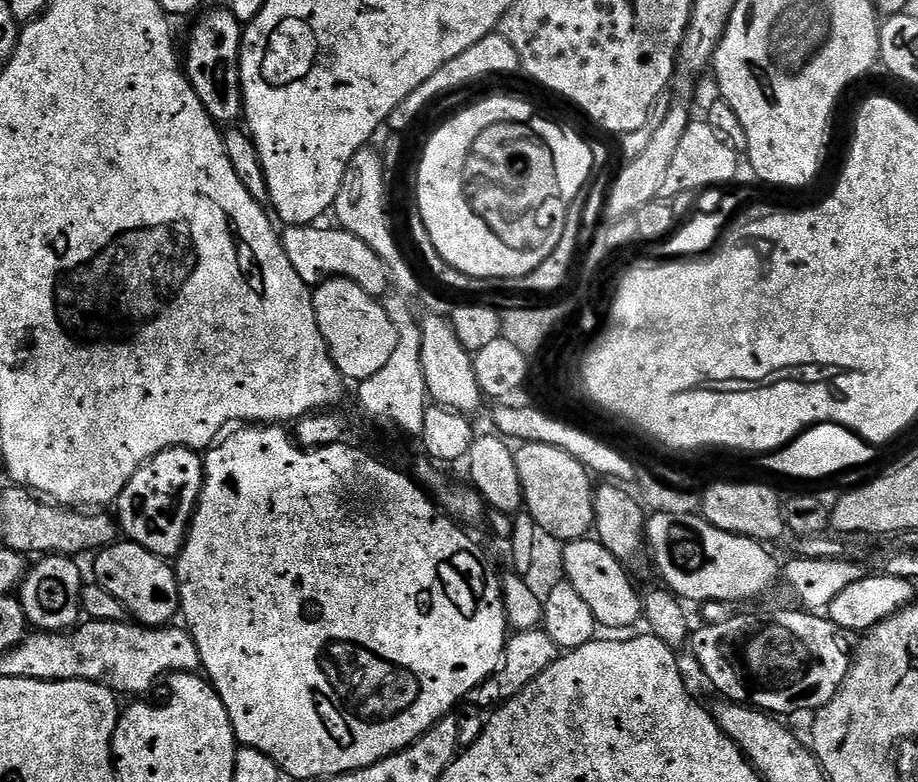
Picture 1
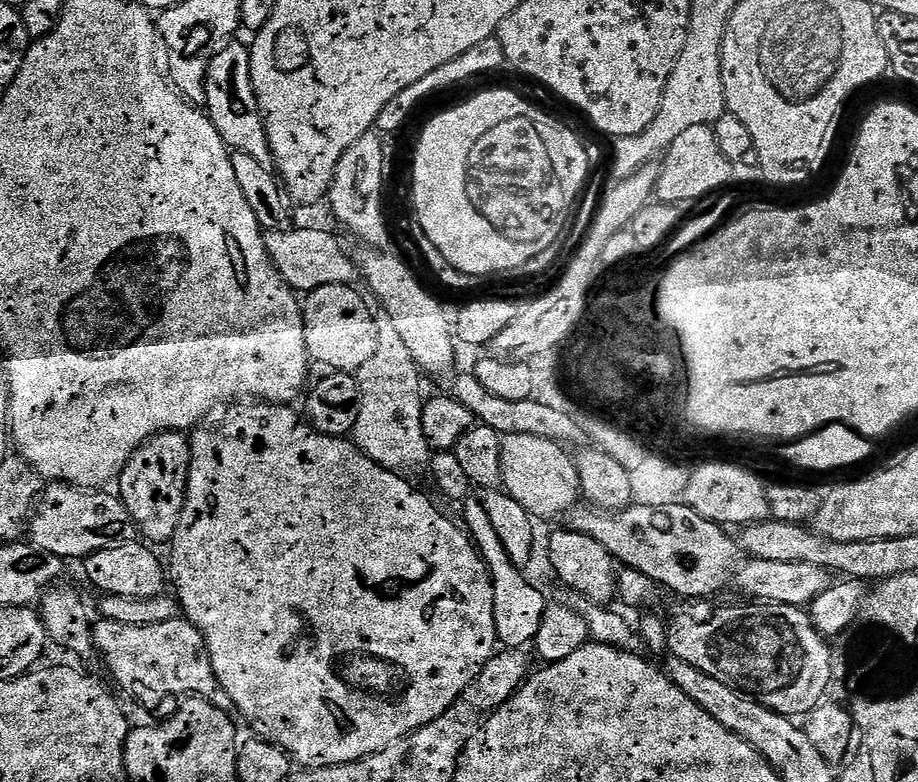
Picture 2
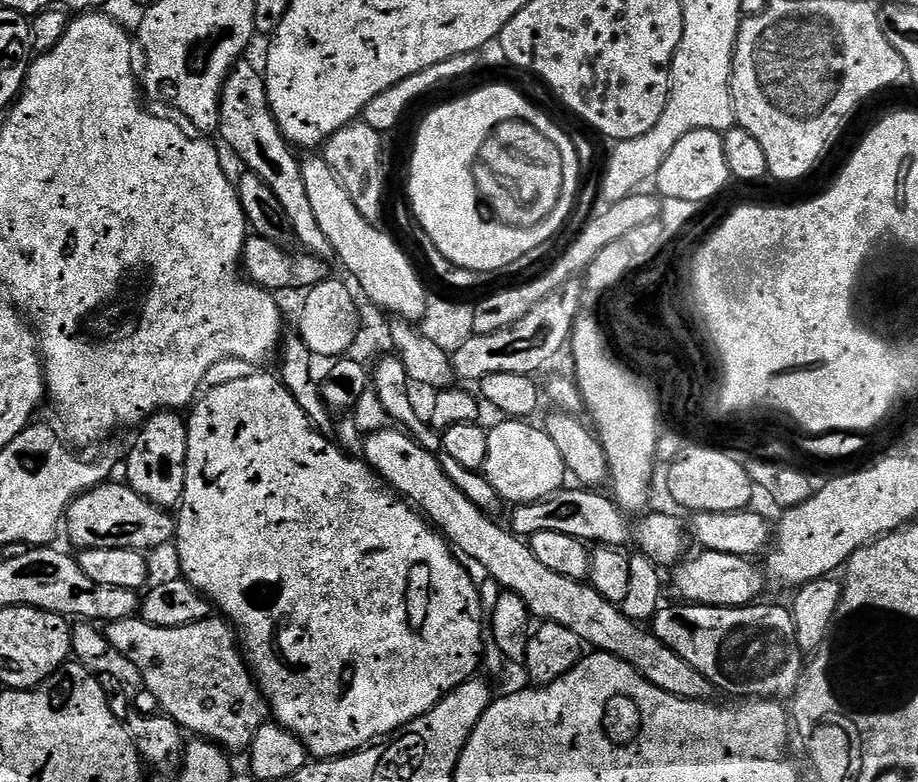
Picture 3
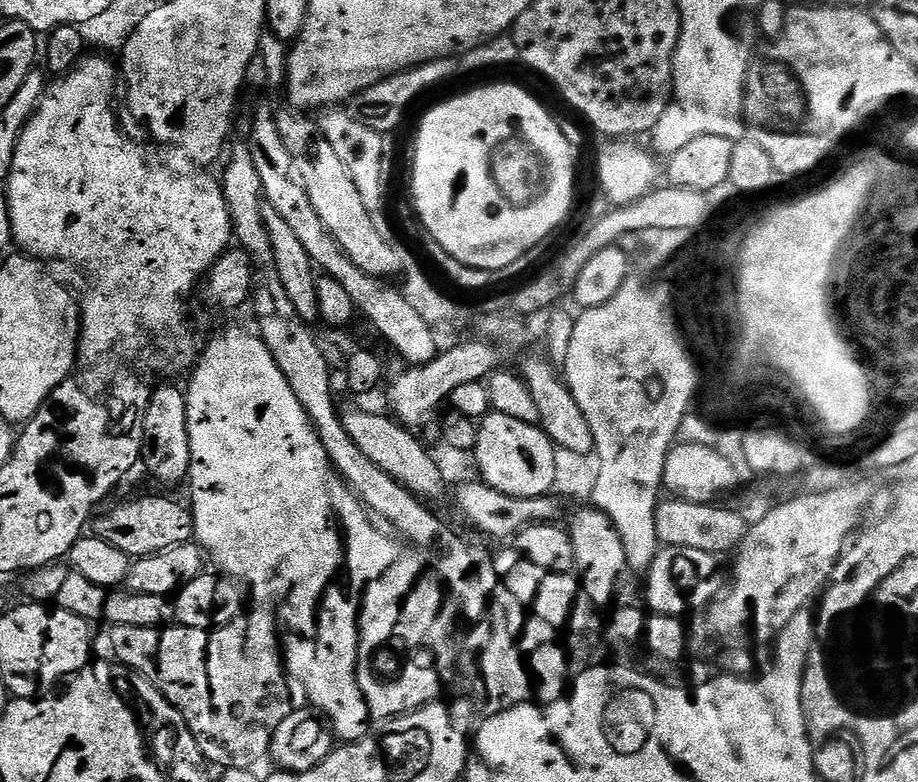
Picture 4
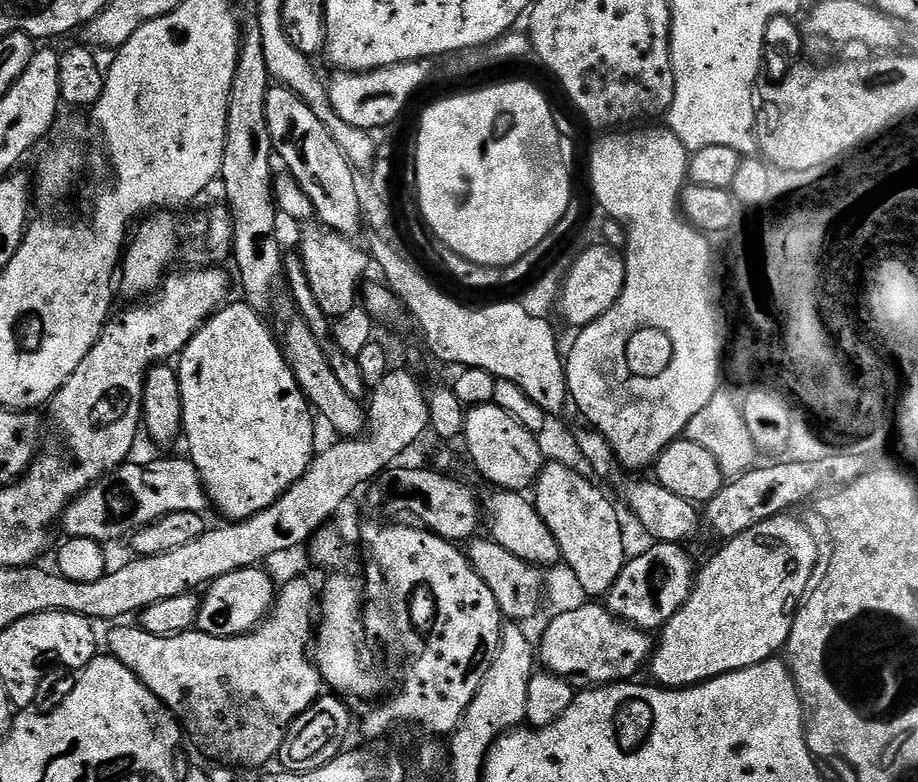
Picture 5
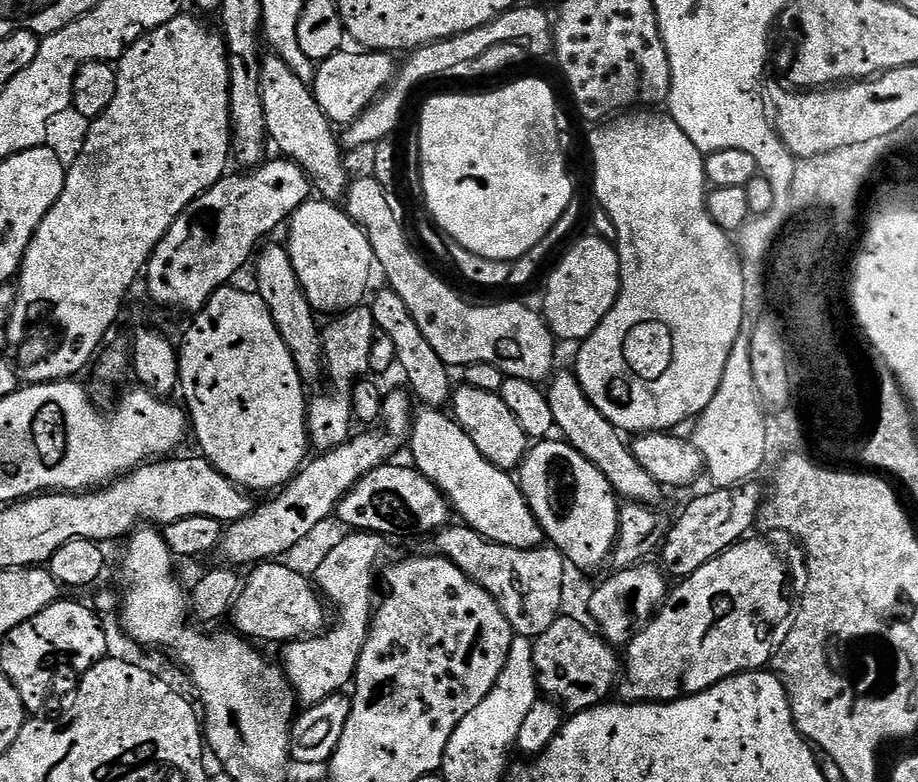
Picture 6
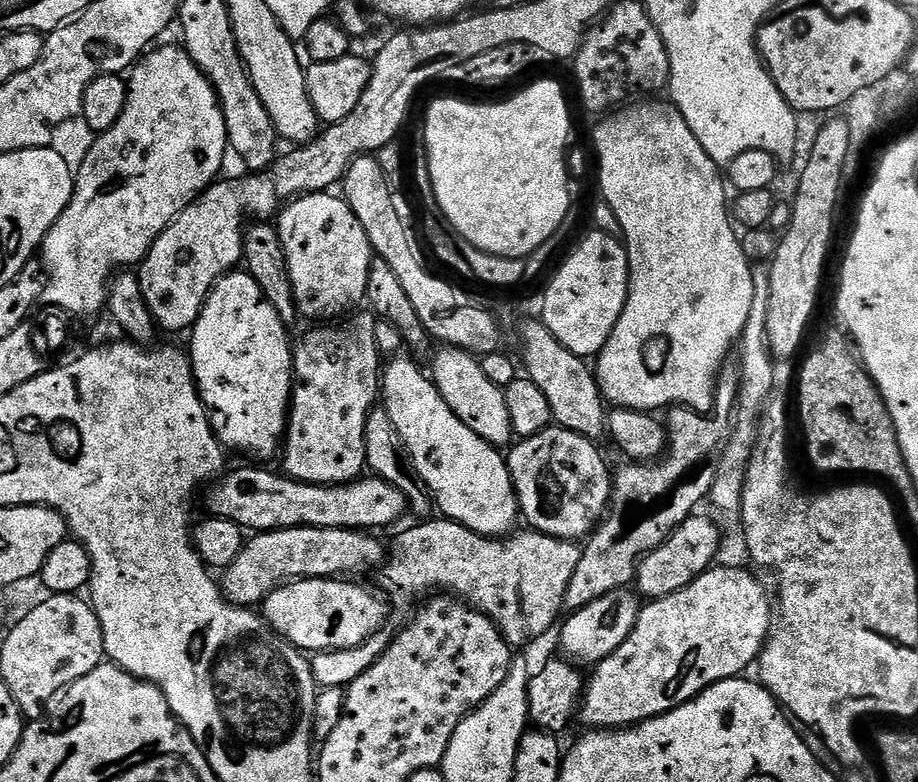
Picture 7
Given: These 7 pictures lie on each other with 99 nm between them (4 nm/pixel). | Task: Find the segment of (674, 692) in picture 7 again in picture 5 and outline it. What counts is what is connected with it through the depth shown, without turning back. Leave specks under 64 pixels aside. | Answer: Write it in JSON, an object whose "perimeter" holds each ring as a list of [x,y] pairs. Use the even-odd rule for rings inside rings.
{"perimeter":[[[783,514],[750,526],[723,546],[709,558],[701,572],[699,569],[688,601],[659,633],[660,640],[658,636],[650,661],[651,679],[659,687],[693,688],[722,674],[741,672],[743,668],[773,659],[779,653],[776,651],[788,643],[793,619],[813,583],[812,571],[820,560],[811,530],[792,514]]]}

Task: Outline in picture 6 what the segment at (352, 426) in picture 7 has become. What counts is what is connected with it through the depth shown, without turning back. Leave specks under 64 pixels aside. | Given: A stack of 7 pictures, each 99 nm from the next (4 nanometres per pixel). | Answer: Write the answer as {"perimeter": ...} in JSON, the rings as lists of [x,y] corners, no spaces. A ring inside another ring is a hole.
{"perimeter":[[[371,307],[352,308],[337,315],[322,330],[325,369],[331,386],[324,394],[311,399],[308,407],[309,443],[320,452],[332,450],[347,441],[352,434],[352,390],[356,381],[365,377],[370,370],[370,347],[373,334],[377,331]]]}

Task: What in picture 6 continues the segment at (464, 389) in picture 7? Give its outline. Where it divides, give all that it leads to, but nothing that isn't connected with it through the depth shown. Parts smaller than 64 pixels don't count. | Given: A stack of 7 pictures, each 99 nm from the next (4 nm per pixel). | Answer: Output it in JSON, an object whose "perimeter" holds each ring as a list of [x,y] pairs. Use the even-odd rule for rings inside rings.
{"perimeter":[[[460,386],[452,393],[450,408],[456,423],[464,427],[464,433],[468,435],[470,442],[474,442],[474,446],[482,450],[487,460],[505,470],[519,469],[524,455],[528,453],[530,441],[522,426],[518,426],[518,418],[510,414],[510,406],[502,402],[499,394]]]}

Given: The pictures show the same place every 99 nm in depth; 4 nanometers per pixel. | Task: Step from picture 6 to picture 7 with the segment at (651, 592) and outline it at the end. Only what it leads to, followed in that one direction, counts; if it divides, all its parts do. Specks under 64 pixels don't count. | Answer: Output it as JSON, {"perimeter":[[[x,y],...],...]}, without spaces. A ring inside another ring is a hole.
{"perimeter":[[[631,587],[610,590],[610,594],[602,594],[602,598],[597,598],[595,602],[590,602],[590,606],[582,606],[577,612],[571,613],[559,625],[560,628],[560,648],[569,661],[577,665],[595,666],[601,664],[634,630],[634,626],[640,617],[642,600]]]}

